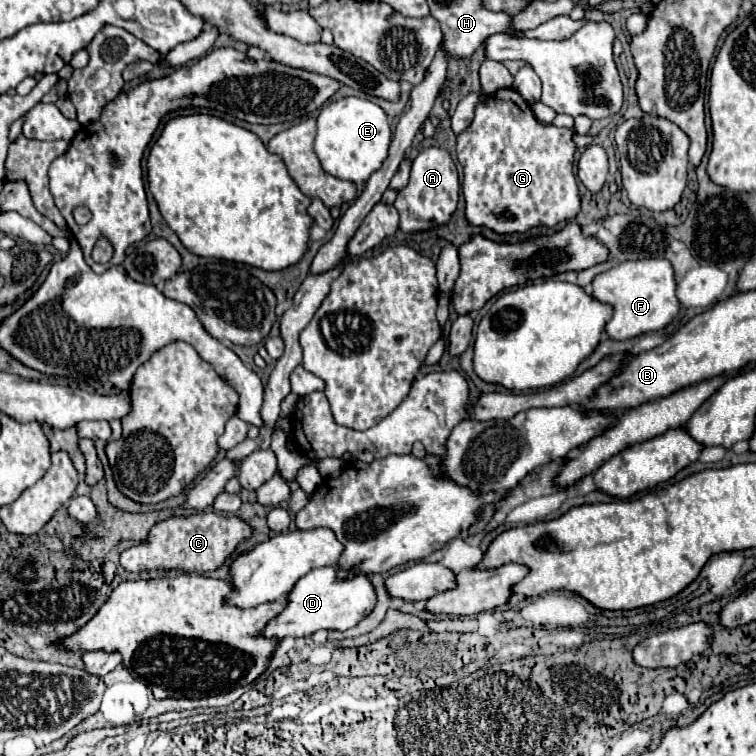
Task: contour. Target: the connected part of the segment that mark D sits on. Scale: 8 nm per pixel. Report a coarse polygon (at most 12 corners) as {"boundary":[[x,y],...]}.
{"boundary":[[312,569],[264,637],[346,631],[376,603],[366,575]]}

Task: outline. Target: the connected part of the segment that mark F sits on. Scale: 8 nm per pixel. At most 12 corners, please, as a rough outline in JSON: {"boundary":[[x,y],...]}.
{"boundary":[[666,259],[624,261],[592,281],[604,331],[626,341],[680,311]]}

